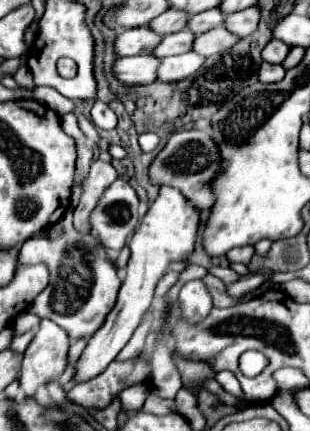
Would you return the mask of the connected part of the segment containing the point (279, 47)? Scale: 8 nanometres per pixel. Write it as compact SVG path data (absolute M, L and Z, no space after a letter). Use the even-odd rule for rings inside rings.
M273 39L263 49L263 59L269 63L281 63L281 61L285 61L287 53L289 53L289 45L283 45L283 41Z

